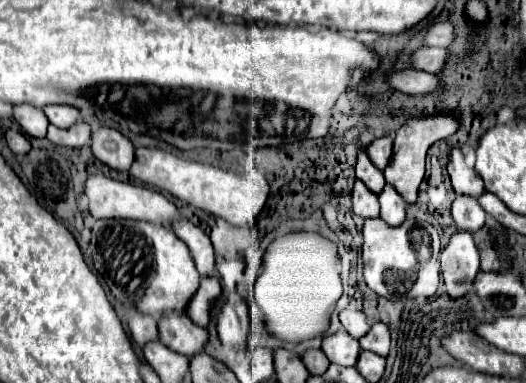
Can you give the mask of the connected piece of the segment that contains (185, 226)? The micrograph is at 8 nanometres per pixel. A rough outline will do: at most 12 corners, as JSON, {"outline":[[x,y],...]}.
{"outline":[[188,219],[172,229],[188,245],[198,273],[214,275],[210,237]]}

